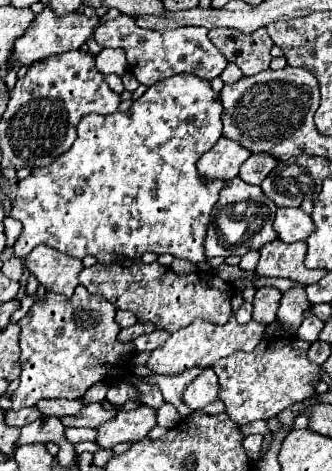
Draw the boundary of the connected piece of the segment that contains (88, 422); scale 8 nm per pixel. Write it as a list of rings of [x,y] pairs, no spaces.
[[[87,404],[75,416],[61,416],[59,420],[63,426],[77,426],[77,428],[97,428],[99,424],[111,420],[115,410],[103,410],[101,404]]]

